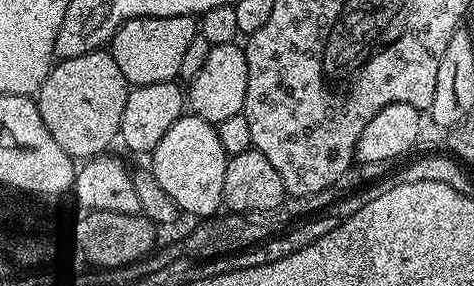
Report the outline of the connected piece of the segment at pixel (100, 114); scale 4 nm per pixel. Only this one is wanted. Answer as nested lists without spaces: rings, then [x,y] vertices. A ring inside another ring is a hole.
[[[108,50],[83,53],[83,57],[71,57],[54,62],[49,75],[35,92],[35,102],[47,133],[74,160],[84,161],[95,155],[106,154],[114,142],[118,142],[123,121],[123,108],[131,85],[123,77],[119,65],[115,65]]]

